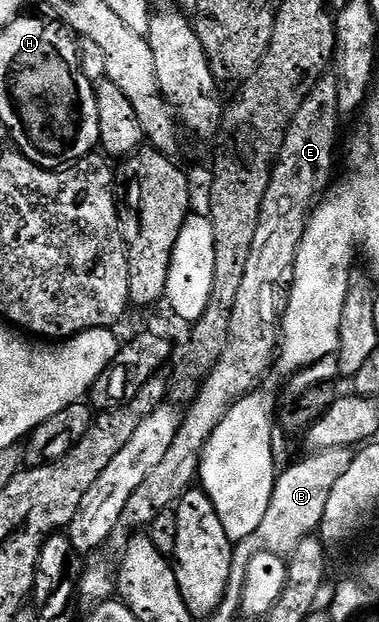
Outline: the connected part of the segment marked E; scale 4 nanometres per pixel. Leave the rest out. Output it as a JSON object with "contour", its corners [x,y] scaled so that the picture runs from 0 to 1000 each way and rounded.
{"contour":[[[884,125],[842,127],[786,175],[776,195],[760,204],[739,252],[718,272],[712,297],[702,304],[702,317],[691,323],[691,342],[681,355],[681,370],[670,375],[670,394],[660,394],[660,415],[649,420],[649,439],[639,444],[639,460],[628,465],[628,479],[617,484],[617,497],[607,503],[607,535],[596,542],[596,561],[586,561],[586,574],[565,587],[546,609],[528,617],[517,640],[493,650],[483,662],[475,688],[459,703],[459,715],[449,715],[427,735],[427,743],[398,757],[396,767],[343,793],[343,805],[332,805],[332,818],[322,818],[322,831],[285,865],[280,886],[298,895],[314,894],[332,883],[338,868],[351,857],[385,850],[417,831],[417,825],[462,817],[478,799],[509,788],[528,762],[528,738],[538,732],[538,719],[554,709],[565,690],[596,670],[596,664],[639,638],[662,635],[689,621],[686,616],[723,590],[734,577],[734,559],[744,537],[749,505],[760,495],[760,479],[770,469],[776,432],[792,389],[802,371],[813,367],[813,352],[834,334],[839,322],[868,305],[879,293],[876,273],[887,268],[887,209],[897,204],[902,180],[892,169],[892,143]]]}

